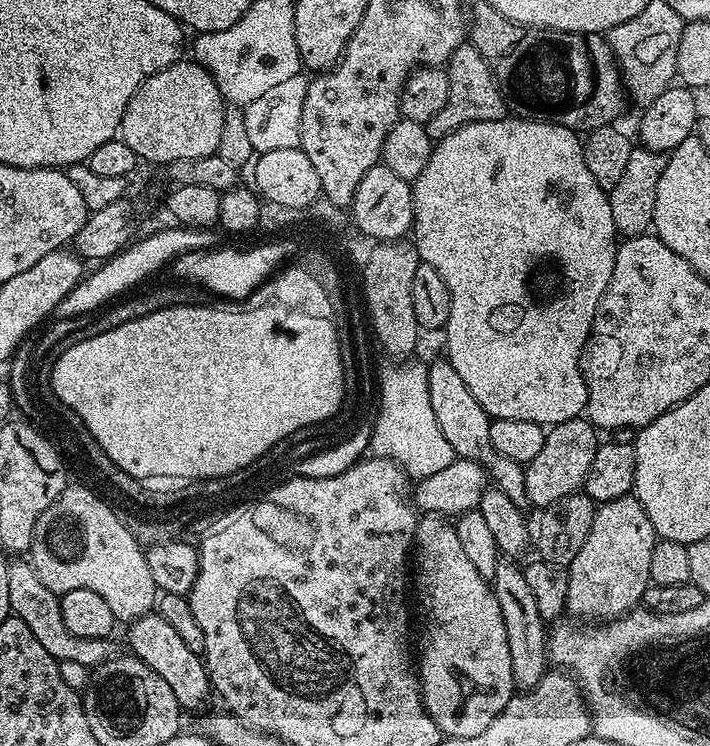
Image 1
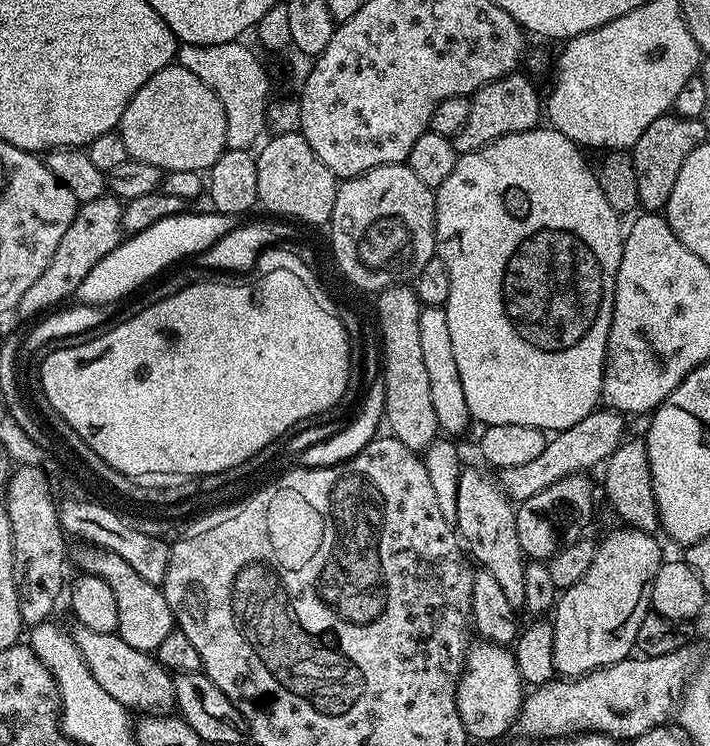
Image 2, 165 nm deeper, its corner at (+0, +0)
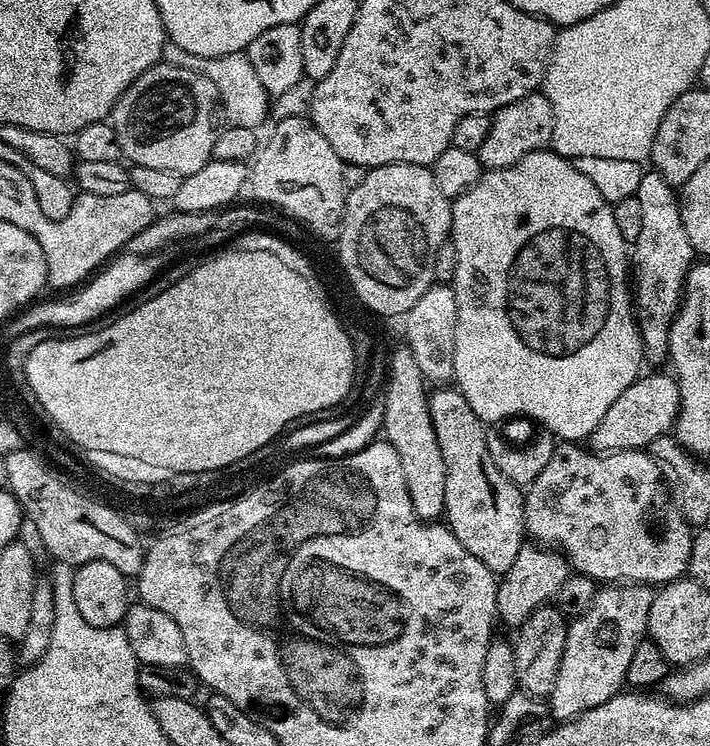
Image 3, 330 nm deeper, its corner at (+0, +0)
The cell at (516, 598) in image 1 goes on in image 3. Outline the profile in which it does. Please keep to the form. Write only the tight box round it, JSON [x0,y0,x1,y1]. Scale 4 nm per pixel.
[428,386,526,574]

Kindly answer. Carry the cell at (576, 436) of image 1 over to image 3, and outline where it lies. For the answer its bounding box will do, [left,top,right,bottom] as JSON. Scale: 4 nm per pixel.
[496,542,570,630]

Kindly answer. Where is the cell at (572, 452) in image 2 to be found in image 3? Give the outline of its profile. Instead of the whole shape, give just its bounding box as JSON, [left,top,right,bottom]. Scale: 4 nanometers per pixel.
[590,372,680,454]

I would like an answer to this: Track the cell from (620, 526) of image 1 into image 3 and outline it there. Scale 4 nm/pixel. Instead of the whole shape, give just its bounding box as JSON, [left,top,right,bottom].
[546,584,653,721]

